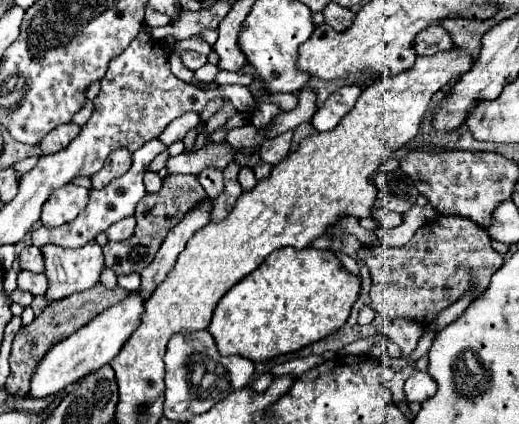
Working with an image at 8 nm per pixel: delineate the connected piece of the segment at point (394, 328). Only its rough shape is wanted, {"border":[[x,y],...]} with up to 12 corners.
{"border":[[391,321],[383,333],[401,347],[403,357],[415,351],[423,325]]}

